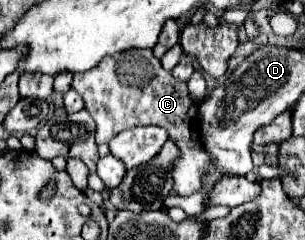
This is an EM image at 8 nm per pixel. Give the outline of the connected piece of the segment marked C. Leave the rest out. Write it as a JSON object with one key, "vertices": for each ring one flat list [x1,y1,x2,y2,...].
{"vertices":[[107,56,89,72,79,72,73,75,71,87,85,100,85,110,93,116,97,124,97,144,109,142,121,130,133,126,161,126,169,132,169,138,179,142,183,152,181,160,175,162,173,168,173,188,181,196,189,196,197,192,203,184,203,178,211,168,211,154,201,146,201,134,197,128,197,106,189,96,187,82,175,80,173,74,161,66,155,68,153,78,149,80,119,80,119,58]]}

